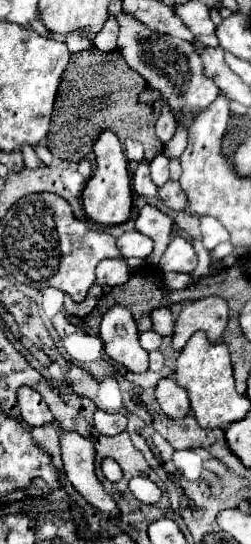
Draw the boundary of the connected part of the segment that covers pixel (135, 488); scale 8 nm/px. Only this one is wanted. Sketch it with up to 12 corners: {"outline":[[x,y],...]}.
{"outline":[[133,477],[129,489],[145,505],[161,499],[161,489],[147,477]]}

